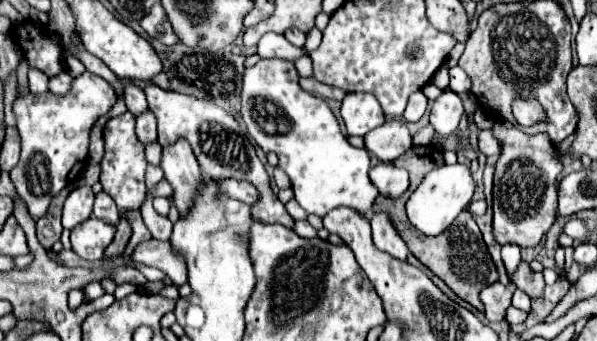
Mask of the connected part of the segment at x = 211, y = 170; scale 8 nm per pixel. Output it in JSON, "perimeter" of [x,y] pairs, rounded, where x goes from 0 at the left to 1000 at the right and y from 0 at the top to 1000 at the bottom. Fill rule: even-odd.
{"perimeter":[[[248,246],[241,258],[241,276],[248,287],[251,328],[261,340],[265,358],[265,416],[271,434],[291,422],[295,411],[308,405],[322,428],[322,446],[328,452],[328,469],[338,493],[338,510],[348,528],[372,528],[372,522],[395,522],[395,528],[412,528],[429,545],[432,557],[432,587],[422,598],[419,622],[425,645],[436,651],[466,651],[482,669],[489,669],[489,639],[482,633],[476,598],[462,581],[462,569],[452,551],[452,522],[429,457],[422,411],[402,381],[399,358],[392,340],[385,340],[375,317],[355,305],[352,293],[335,293],[325,282],[308,282],[302,270],[281,270],[265,258],[261,246]]]}

